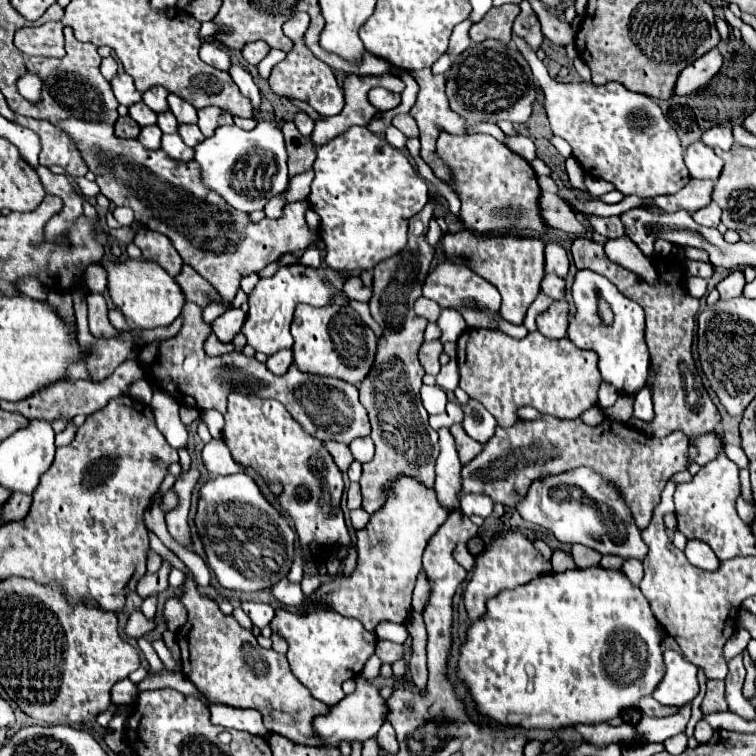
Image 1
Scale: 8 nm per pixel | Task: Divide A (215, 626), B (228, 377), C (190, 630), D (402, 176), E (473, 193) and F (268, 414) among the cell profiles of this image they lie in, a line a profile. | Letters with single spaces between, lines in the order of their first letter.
A C
B
D
E
F

